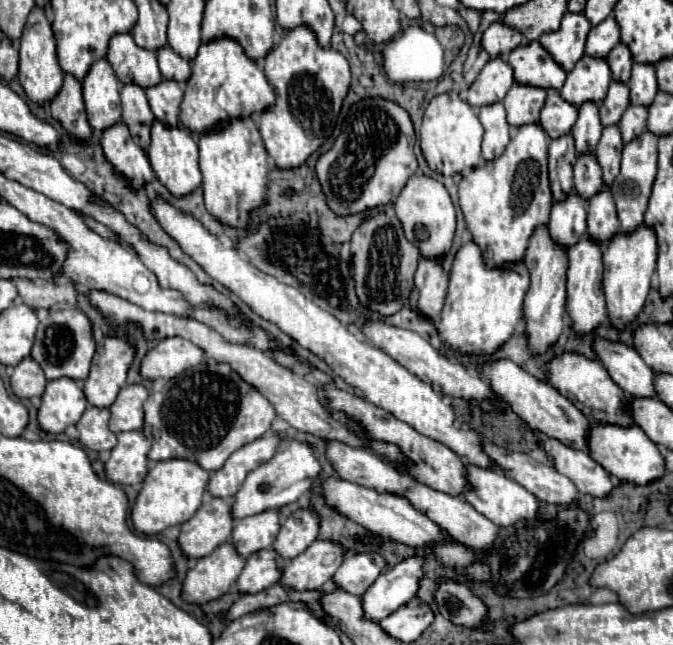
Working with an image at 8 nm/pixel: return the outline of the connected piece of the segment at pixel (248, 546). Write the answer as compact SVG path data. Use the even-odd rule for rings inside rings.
M266 510L254 516L236 520L232 542L242 556L250 556L258 550L272 548L280 530L280 512Z

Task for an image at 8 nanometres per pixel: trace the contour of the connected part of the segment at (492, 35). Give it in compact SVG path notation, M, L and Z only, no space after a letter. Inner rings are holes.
M494 22L482 36L482 48L494 58L494 56L506 56L516 46L520 46L522 34L516 28L506 26L504 22Z

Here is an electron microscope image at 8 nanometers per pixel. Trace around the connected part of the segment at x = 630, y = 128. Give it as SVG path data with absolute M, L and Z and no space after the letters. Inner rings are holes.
M630 104L626 112L620 118L620 132L624 142L630 142L632 138L640 136L646 130L646 118L648 118L648 108L642 104Z

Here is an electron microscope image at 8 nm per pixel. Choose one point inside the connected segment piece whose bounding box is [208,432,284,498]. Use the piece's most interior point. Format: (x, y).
(225, 482)

